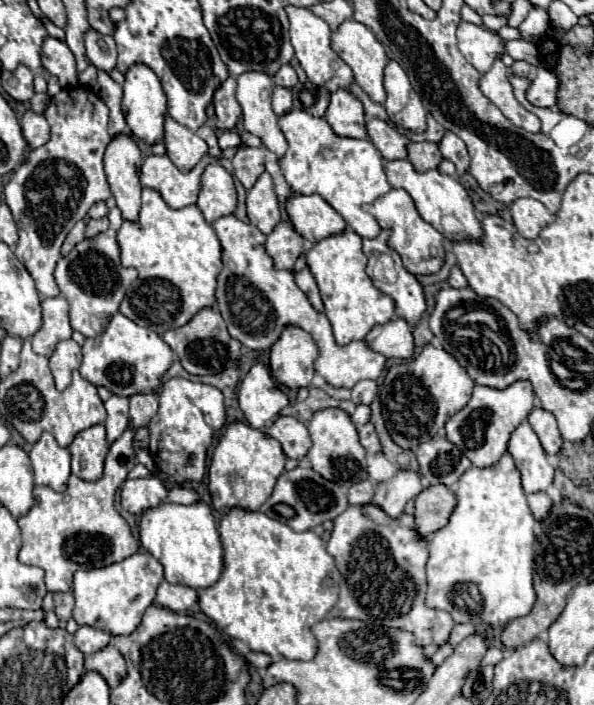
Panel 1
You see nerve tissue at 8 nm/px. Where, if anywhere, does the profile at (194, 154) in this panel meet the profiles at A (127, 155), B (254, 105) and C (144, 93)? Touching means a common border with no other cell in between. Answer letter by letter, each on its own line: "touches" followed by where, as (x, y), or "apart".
A: apart
B: apart
C: touches (164, 128)

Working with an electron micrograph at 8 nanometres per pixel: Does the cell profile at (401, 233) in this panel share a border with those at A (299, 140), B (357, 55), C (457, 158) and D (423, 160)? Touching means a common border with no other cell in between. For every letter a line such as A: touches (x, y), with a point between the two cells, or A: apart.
A: touches (372, 204)
B: apart
C: apart
D: apart

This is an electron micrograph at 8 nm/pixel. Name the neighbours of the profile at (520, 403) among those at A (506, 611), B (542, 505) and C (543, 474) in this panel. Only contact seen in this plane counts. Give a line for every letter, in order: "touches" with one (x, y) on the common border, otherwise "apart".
A: touches (489, 466)
B: apart
C: touches (511, 434)

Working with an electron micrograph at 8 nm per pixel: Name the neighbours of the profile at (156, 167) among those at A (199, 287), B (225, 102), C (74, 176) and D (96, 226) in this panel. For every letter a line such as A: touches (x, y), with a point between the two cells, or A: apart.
A: touches (165, 201)
B: apart
C: apart
D: apart

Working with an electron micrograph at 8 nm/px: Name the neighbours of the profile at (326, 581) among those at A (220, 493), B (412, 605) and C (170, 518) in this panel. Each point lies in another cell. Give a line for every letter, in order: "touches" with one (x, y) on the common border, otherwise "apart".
A: touches (241, 508)
B: touches (339, 574)
C: touches (222, 559)

